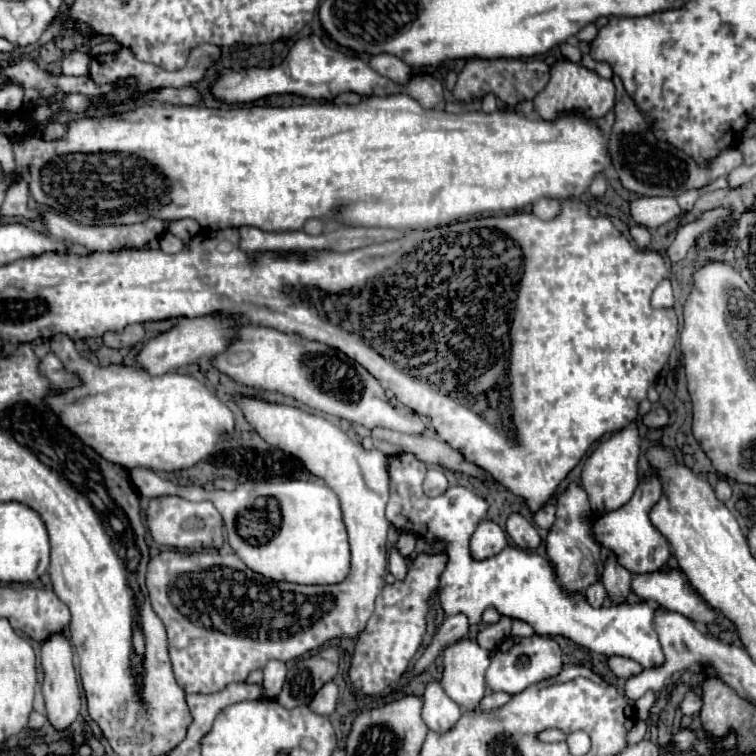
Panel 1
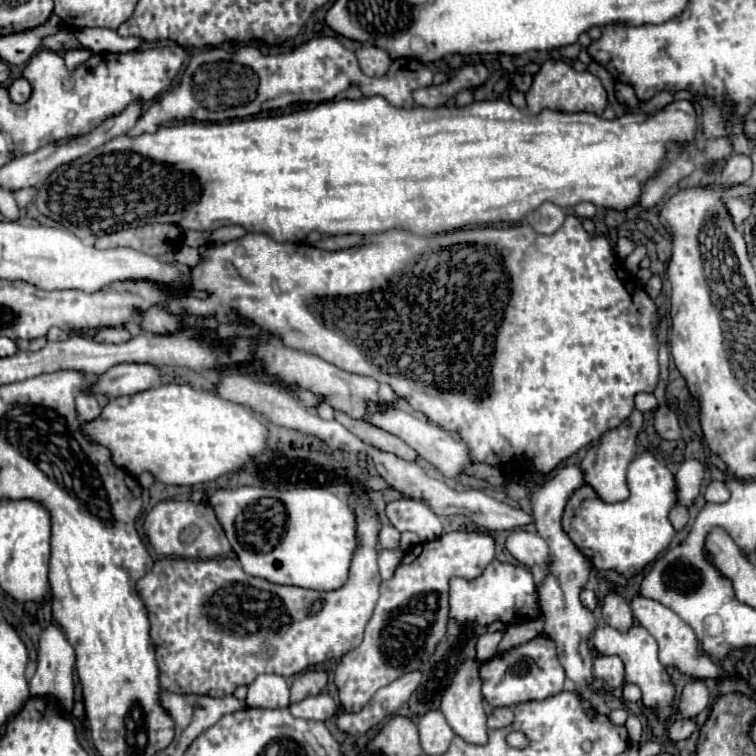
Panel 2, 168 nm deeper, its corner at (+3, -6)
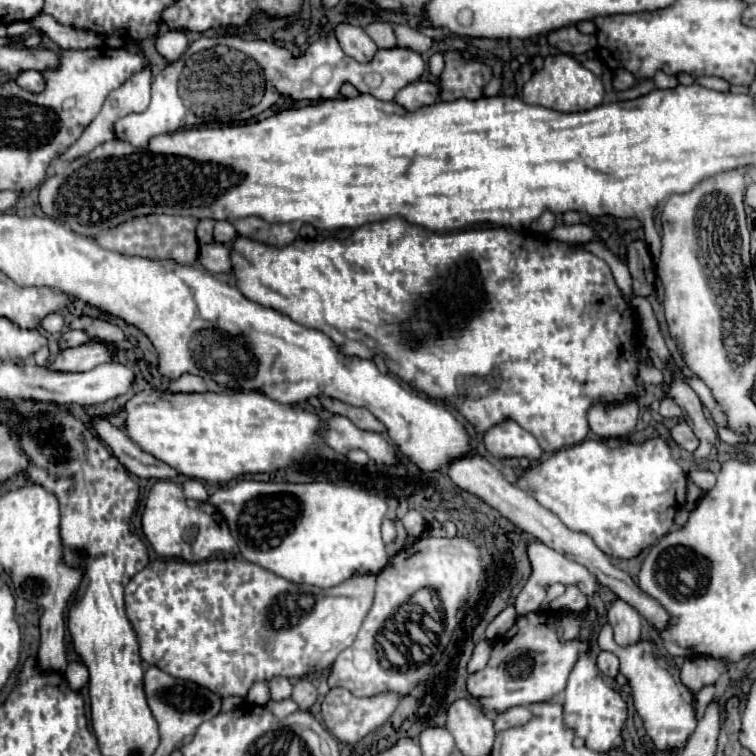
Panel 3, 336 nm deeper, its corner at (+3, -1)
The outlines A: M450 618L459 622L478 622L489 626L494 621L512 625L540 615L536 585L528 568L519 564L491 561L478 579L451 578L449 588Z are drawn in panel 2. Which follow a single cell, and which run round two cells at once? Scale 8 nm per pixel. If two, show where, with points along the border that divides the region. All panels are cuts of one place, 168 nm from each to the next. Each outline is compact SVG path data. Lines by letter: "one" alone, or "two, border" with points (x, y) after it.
A: one

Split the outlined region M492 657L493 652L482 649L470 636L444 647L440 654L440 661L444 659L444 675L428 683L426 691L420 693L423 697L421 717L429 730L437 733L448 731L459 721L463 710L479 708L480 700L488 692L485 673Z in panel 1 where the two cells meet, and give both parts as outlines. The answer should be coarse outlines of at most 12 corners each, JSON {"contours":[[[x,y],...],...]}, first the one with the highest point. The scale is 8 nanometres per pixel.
{"contours":[[[474,638],[440,654],[439,679],[463,710],[479,708],[493,652]],[[439,678],[428,683],[421,717],[429,730],[448,731],[463,707]]]}

